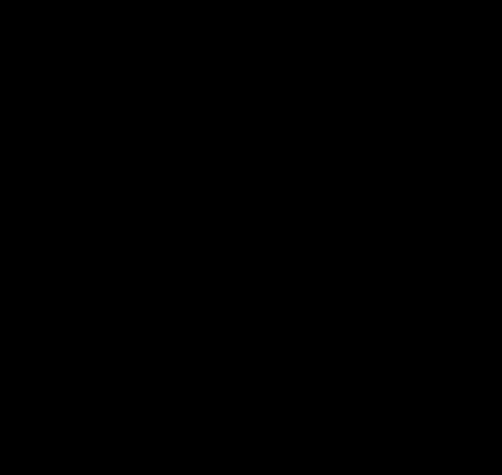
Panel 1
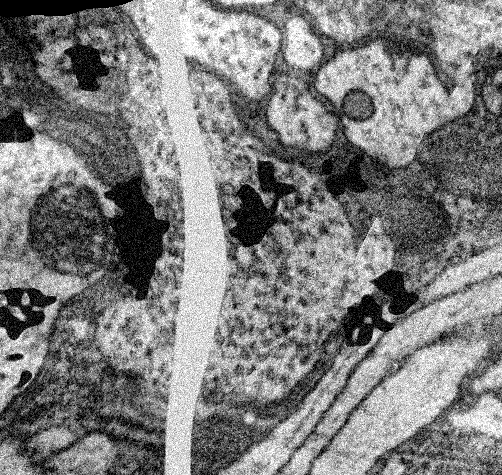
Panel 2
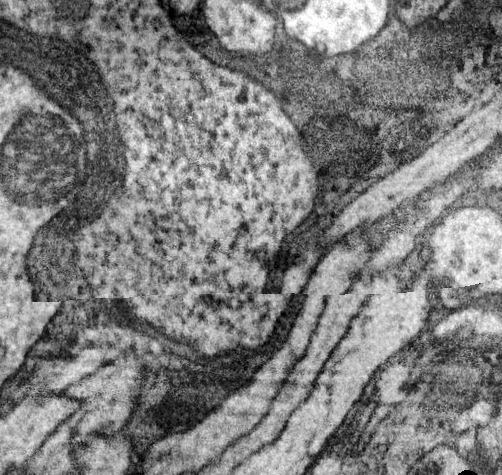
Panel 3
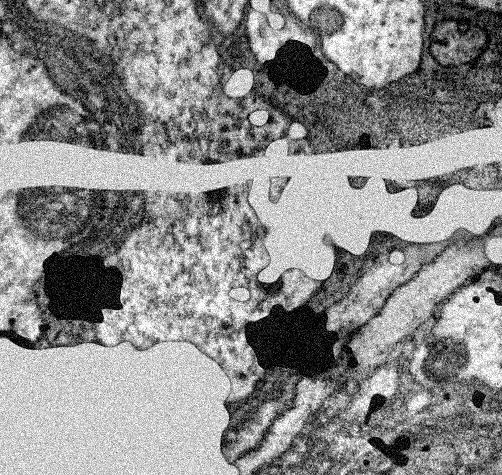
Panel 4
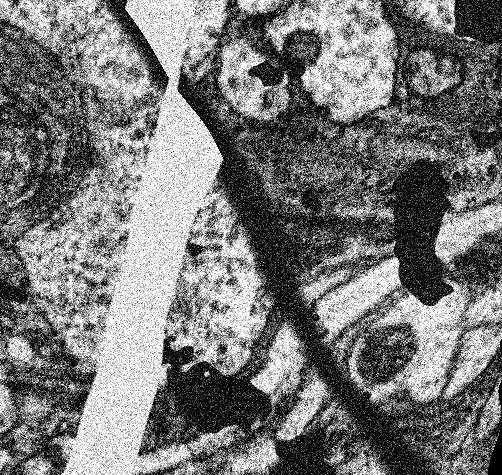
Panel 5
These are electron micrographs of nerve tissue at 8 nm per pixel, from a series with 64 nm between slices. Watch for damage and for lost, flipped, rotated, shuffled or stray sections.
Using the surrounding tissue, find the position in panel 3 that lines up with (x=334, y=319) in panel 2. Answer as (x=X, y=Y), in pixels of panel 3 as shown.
(x=271, y=248)

